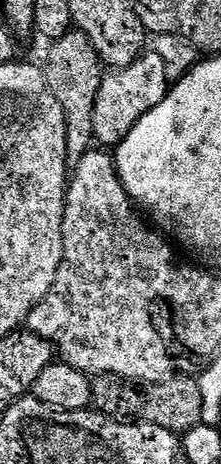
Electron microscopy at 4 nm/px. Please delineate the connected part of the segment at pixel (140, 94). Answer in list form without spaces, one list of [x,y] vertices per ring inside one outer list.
[[[147,51],[138,57],[129,67],[111,69],[104,76],[101,87],[97,91],[97,103],[93,107],[93,131],[96,142],[103,147],[117,147],[133,131],[133,127],[157,103],[167,98],[169,82],[165,75],[165,63],[161,63],[161,55]]]

